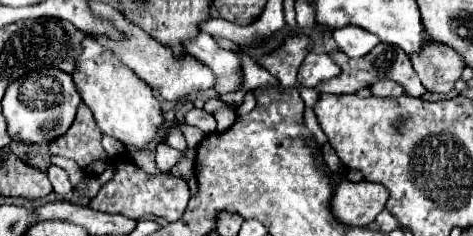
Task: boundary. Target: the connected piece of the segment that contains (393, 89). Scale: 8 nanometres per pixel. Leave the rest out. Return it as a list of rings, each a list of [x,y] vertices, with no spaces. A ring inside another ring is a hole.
[[[385,79],[385,81],[379,81],[371,87],[373,95],[375,97],[399,97],[403,95],[403,87],[391,79]]]

